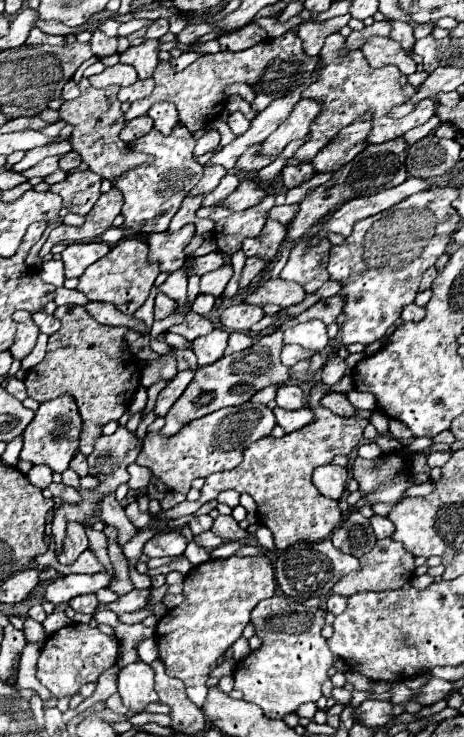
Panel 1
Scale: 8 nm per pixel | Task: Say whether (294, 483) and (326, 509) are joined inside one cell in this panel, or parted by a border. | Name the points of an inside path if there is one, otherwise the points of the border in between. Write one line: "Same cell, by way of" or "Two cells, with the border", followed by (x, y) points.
Same cell, by way of (306, 487)

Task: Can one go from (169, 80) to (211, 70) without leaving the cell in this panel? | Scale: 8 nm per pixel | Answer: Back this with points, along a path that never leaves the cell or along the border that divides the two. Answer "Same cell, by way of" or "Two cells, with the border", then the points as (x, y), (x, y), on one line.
Same cell, by way of (192, 80)

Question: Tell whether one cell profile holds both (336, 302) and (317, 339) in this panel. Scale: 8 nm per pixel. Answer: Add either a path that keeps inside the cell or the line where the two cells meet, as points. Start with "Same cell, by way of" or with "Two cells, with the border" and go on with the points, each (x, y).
Two cells, with the border (283, 329), (304, 322), (309, 322), (310, 320), (317, 319), (324, 322), (324, 324), (326, 324), (327, 326)

